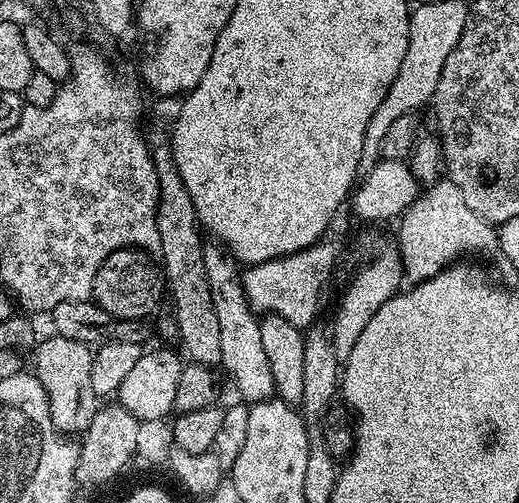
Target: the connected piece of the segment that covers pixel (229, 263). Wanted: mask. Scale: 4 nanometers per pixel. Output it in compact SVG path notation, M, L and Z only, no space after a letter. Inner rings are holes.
M210 242L204 247L204 270L208 274L208 286L212 290L212 306L216 306L216 319L220 322L221 371L230 375L234 388L243 401L259 404L261 400L275 395L272 366L264 355L264 345L260 339L260 320L242 289L240 265L225 248Z

